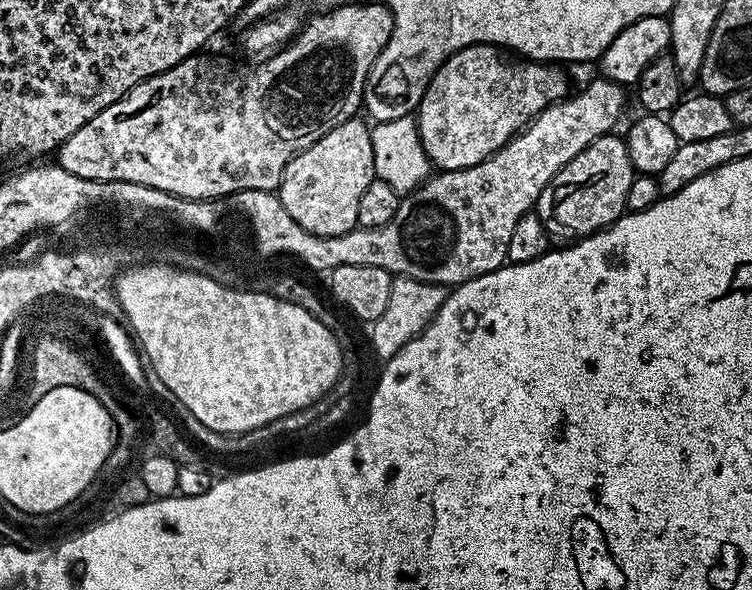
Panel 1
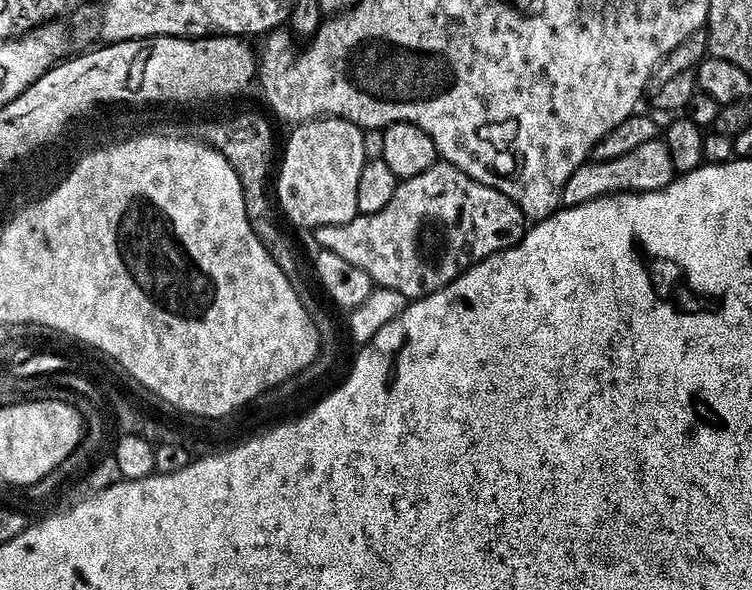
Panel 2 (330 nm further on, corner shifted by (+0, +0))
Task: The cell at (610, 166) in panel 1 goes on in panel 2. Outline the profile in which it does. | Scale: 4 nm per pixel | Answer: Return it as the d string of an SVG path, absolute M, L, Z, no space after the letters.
M657 138L630 150L630 154L622 154L622 158L589 159L578 166L578 170L566 178L560 202L565 208L573 208L597 200L599 196L615 196L622 192L656 192L665 188L677 175L674 162L670 162L670 150L664 145L663 139Z

